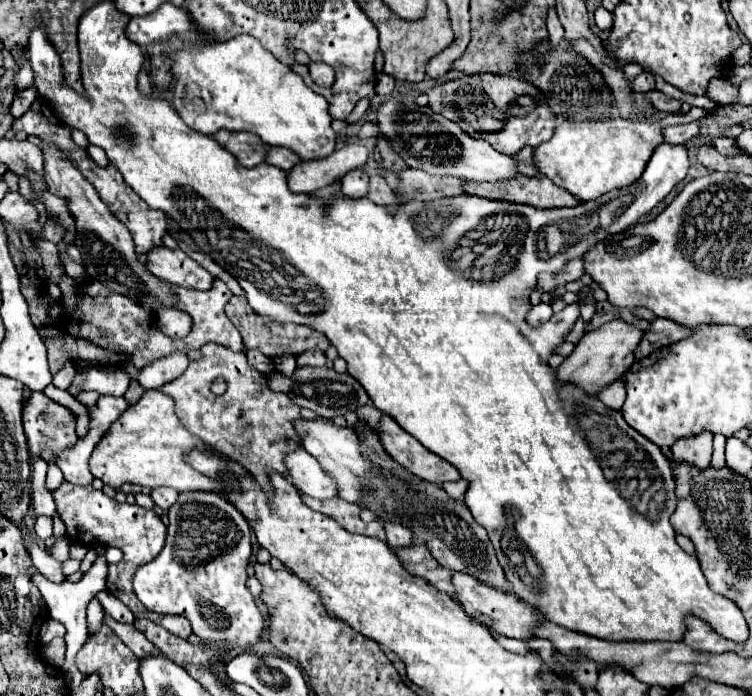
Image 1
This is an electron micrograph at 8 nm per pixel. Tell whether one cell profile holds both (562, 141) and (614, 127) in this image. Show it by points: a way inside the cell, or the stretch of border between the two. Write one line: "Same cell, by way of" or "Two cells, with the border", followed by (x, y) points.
Same cell, by way of (589, 137)

